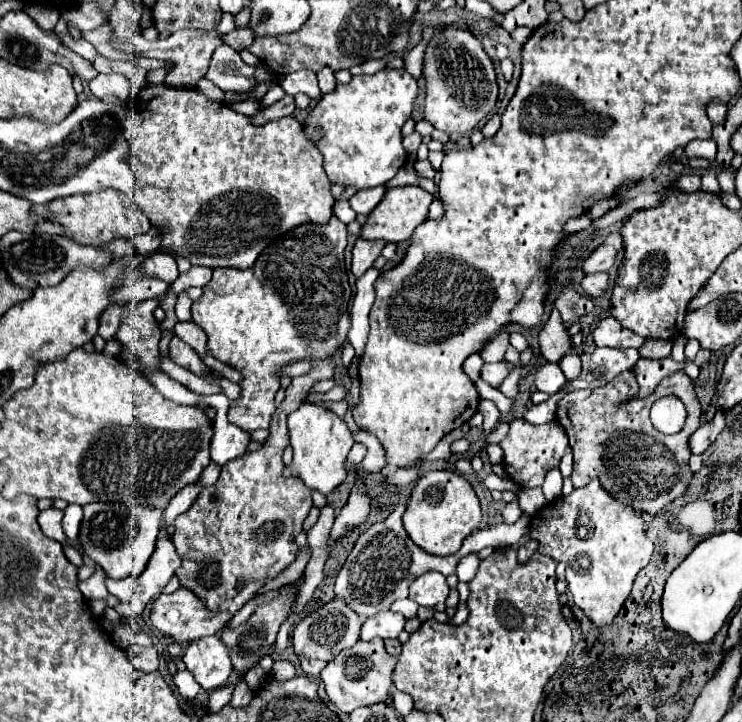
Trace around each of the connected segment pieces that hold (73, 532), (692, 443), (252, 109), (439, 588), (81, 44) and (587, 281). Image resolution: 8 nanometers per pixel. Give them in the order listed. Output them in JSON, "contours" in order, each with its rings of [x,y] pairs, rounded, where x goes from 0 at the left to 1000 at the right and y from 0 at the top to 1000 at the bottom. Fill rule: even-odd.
{"contours":[[[[90,699],[88,705],[88,716],[85,716],[85,733],[88,733],[88,741],[93,747],[104,747],[106,741],[106,724],[109,724],[109,716],[112,716],[112,705],[106,699]]],[[[972,569],[964,572],[961,583],[947,586],[929,608],[929,625],[931,630],[945,630],[956,622],[956,616],[964,614],[964,605],[974,597],[977,591],[977,575],[972,575]]],[[[341,137],[325,140],[325,143],[314,143],[314,151],[317,151],[319,157],[327,157],[327,159],[344,159],[344,157],[352,154],[352,151],[349,151],[349,140],[341,140]]],[[[578,791],[567,796],[551,813],[551,830],[573,841],[586,841],[589,835],[600,835],[602,821],[605,821],[605,810],[600,799],[594,799],[589,791]]],[[[88,46],[88,48],[80,48],[80,54],[82,54],[82,60],[85,60],[88,65],[93,65],[96,71],[101,71],[104,76],[109,76],[109,79],[115,79],[115,82],[120,82],[120,84],[125,84],[125,82],[131,79],[131,71],[125,68],[125,62],[123,62],[120,57],[115,57],[112,51],[98,54],[93,46]]],[[[799,378],[799,381],[791,381],[783,389],[783,398],[786,398],[786,403],[788,403],[791,411],[802,414],[802,411],[813,409],[813,403],[818,400],[818,389],[821,389],[818,378]]]]}

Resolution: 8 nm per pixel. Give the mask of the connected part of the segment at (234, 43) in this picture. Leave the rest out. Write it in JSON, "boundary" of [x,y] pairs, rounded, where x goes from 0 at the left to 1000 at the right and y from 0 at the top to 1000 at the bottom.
{"boundary":[[[327,37],[327,40],[319,40],[319,43],[302,47],[298,54],[301,54],[303,62],[309,62],[319,73],[325,73],[327,68],[333,68],[341,60],[341,43],[336,37]]]}

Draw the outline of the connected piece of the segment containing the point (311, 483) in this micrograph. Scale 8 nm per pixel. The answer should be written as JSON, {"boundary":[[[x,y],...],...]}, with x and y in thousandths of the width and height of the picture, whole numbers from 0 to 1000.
{"boundary":[[[411,558],[400,569],[389,575],[389,605],[392,605],[392,622],[395,622],[395,639],[384,647],[384,661],[400,661],[411,669],[411,675],[425,677],[435,686],[443,686],[449,677],[454,677],[465,661],[465,639],[476,619],[476,605],[470,591],[462,580],[457,580],[451,572],[427,564],[422,558]]]}

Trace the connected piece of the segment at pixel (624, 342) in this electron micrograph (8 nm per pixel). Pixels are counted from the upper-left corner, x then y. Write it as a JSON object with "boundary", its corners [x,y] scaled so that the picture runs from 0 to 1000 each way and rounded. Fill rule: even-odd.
{"boundary":[[[815,439],[799,456],[799,475],[802,475],[802,481],[829,481],[829,483],[856,481],[856,483],[861,483],[869,475],[869,470],[864,470],[858,461],[837,453],[837,447],[832,447],[826,439]]]}

